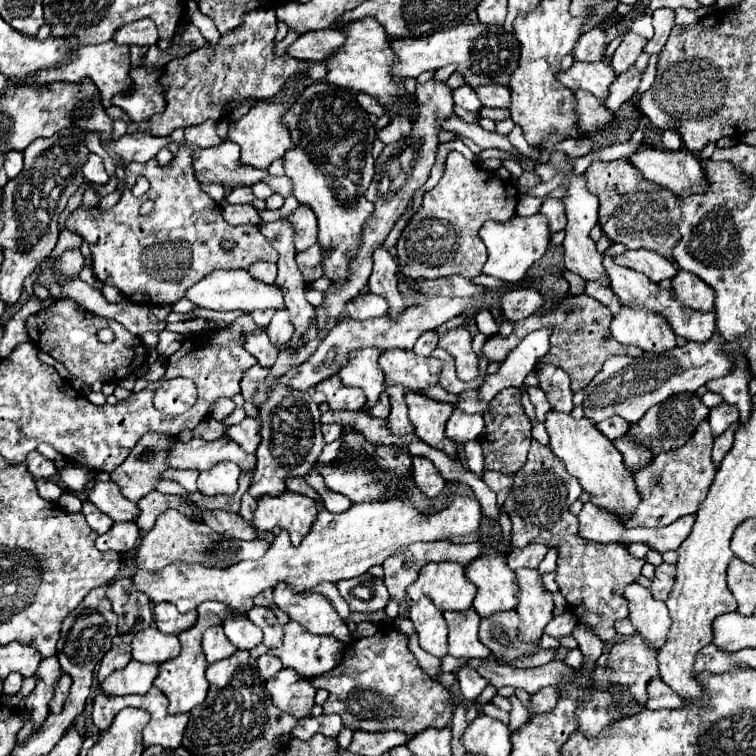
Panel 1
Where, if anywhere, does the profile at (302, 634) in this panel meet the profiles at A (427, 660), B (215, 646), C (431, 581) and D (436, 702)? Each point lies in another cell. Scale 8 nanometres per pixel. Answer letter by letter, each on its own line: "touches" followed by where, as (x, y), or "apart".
A: apart
B: apart
C: apart
D: touches (334, 667)

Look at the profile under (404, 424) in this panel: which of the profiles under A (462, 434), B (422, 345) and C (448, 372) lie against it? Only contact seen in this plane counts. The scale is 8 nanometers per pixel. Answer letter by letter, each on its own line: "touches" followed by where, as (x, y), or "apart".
A: apart
B: apart
C: apart

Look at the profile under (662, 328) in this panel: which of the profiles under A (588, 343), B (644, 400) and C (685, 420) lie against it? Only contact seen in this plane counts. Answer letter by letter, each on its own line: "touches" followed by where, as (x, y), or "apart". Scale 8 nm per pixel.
A: touches (621, 342)
B: touches (658, 352)
C: apart

